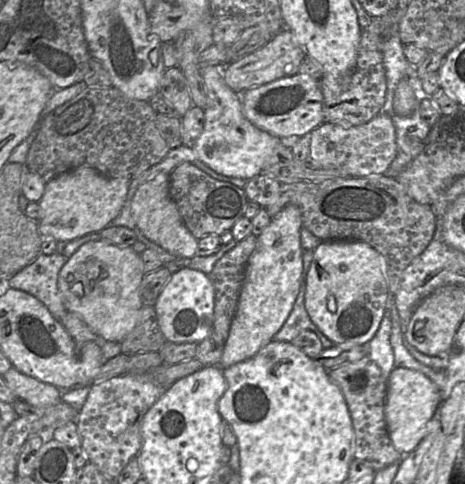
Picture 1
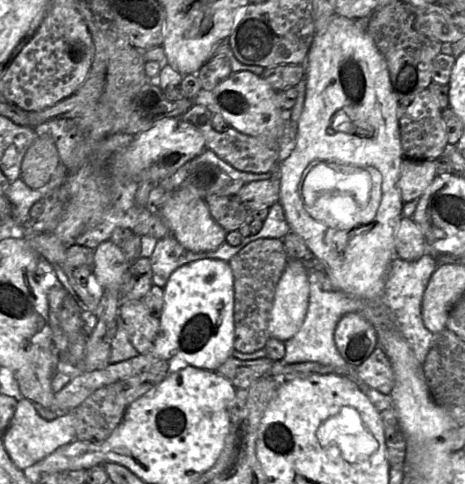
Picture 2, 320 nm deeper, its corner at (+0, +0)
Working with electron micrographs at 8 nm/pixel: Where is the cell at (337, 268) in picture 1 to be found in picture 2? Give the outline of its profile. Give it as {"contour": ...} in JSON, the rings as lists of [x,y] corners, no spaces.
{"contour":[[[351,312],[342,316],[337,323],[334,340],[345,361],[358,367],[377,348],[378,333],[364,316]]]}

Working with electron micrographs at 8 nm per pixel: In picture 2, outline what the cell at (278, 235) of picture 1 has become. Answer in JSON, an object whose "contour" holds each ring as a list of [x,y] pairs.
{"contour":[[[289,258],[275,290],[268,331],[283,342],[301,327],[309,302],[309,274],[303,264]]]}

